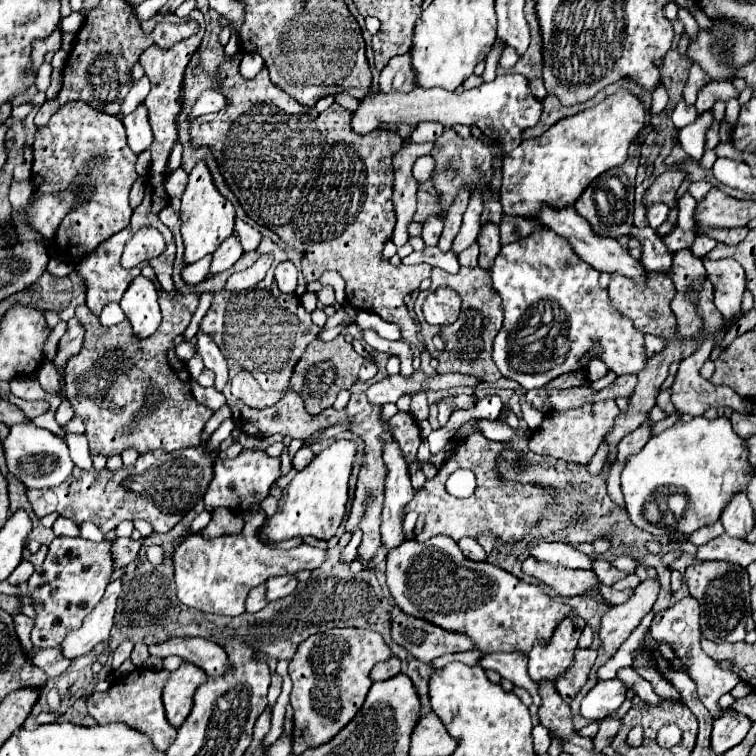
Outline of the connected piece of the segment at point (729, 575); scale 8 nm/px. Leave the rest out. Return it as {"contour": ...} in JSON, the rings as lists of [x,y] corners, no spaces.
{"contour":[[[698,561],[684,573],[690,595],[700,603],[700,631],[714,643],[736,643],[746,637],[746,619],[750,615],[750,585],[746,569],[726,561]]]}

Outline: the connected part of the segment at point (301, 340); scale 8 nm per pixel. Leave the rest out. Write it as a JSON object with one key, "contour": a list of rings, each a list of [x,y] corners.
{"contour":[[[166,205],[162,213],[158,215],[160,221],[172,231],[174,241],[176,241],[176,257],[174,257],[174,289],[178,293],[204,293],[212,291],[214,299],[212,305],[206,313],[206,317],[200,323],[200,329],[212,335],[214,343],[220,347],[228,361],[230,375],[236,373],[236,369],[254,369],[252,375],[260,383],[262,389],[286,389],[294,371],[294,365],[298,363],[298,357],[304,353],[308,343],[316,337],[320,327],[316,327],[310,319],[310,313],[304,311],[300,305],[300,299],[296,295],[284,295],[274,281],[274,271],[270,269],[264,281],[258,283],[256,289],[250,291],[240,291],[240,293],[230,293],[226,291],[226,275],[216,275],[212,279],[202,281],[196,287],[184,285],[180,271],[184,267],[184,247],[182,247],[182,237],[180,237],[180,219],[176,211]]]}

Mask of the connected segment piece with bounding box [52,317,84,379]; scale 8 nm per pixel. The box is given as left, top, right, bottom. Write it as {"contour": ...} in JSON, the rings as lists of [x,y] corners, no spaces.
{"contour":[[[72,317],[68,321],[66,333],[62,335],[62,339],[58,343],[58,355],[52,361],[56,371],[58,371],[58,375],[60,375],[60,379],[64,379],[64,369],[66,369],[66,363],[70,361],[70,357],[80,353],[82,343],[84,343],[84,327],[78,323],[76,317]]]}

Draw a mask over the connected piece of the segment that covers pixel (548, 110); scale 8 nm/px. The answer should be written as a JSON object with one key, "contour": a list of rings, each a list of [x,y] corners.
{"contour":[[[600,91],[594,99],[590,99],[590,101],[586,101],[586,103],[580,103],[580,105],[574,105],[574,107],[562,107],[562,105],[560,105],[560,101],[558,101],[556,97],[548,95],[548,97],[546,97],[546,101],[544,101],[544,111],[542,111],[542,117],[540,117],[538,125],[536,125],[536,127],[532,127],[532,129],[526,129],[522,137],[524,137],[524,139],[540,137],[546,129],[550,129],[550,127],[552,127],[554,123],[558,123],[560,119],[570,117],[570,115],[576,115],[578,111],[582,111],[582,109],[586,109],[586,107],[594,107],[594,105],[598,105],[604,97],[606,97],[606,93],[602,93],[602,91]]]}

